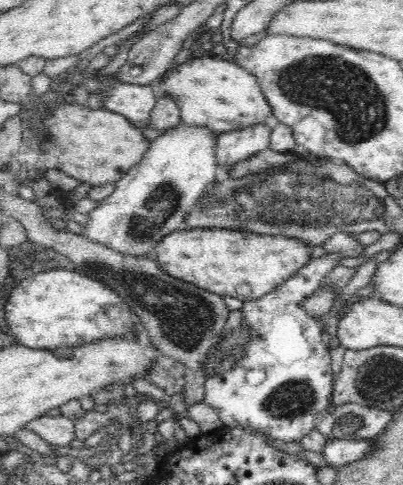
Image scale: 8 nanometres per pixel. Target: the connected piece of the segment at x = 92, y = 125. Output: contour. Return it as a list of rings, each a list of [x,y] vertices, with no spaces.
[[[61,99],[61,104],[44,121],[43,127],[47,133],[40,133],[41,138],[47,138],[42,143],[43,153],[37,163],[41,172],[49,169],[57,169],[68,176],[90,185],[106,185],[112,181],[118,181],[126,176],[126,173],[133,169],[149,151],[150,142],[144,137],[144,133],[136,128],[126,117],[107,110],[90,109],[82,105],[74,104]]]

